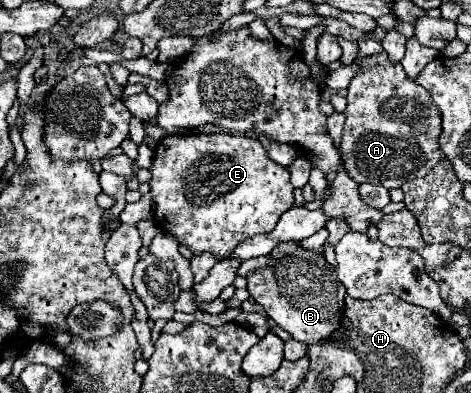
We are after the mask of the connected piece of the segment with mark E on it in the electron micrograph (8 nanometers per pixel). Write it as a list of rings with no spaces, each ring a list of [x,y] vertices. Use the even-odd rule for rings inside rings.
[[[173,134],[173,136],[165,136],[157,146],[155,146],[155,162],[153,162],[153,168],[151,168],[151,196],[153,196],[153,202],[155,202],[155,220],[159,224],[159,228],[163,232],[169,232],[173,234],[179,244],[187,246],[193,254],[201,254],[201,252],[211,252],[217,260],[225,260],[233,248],[255,236],[255,234],[263,234],[263,232],[271,232],[277,224],[277,220],[281,218],[281,214],[285,210],[289,210],[293,206],[293,186],[289,182],[289,170],[277,162],[273,162],[269,156],[267,156],[267,150],[263,148],[263,144],[259,140],[251,140],[251,138],[241,138],[241,136],[229,136],[229,134]]]

